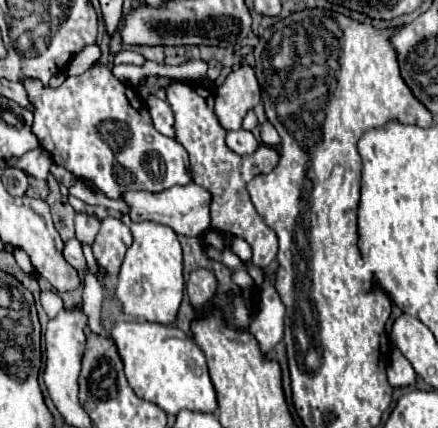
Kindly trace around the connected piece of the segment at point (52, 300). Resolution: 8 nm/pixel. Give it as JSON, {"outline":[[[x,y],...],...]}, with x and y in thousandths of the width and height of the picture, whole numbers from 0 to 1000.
{"outline":[[[112,675],[94,680],[94,713],[103,717],[107,736],[130,736],[130,727],[144,722],[144,703],[126,685],[116,685]]]}

